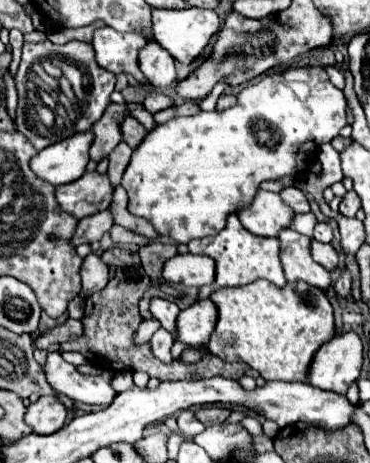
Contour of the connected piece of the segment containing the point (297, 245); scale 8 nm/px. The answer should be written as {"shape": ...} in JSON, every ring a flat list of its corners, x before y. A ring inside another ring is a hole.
{"shape":[[286,229,286,233,278,235,282,245,282,267,286,273,286,279,290,283,304,281,310,287,328,291,332,285,332,275,318,265,310,255,310,239,302,237,300,233,294,233,292,229]]}

